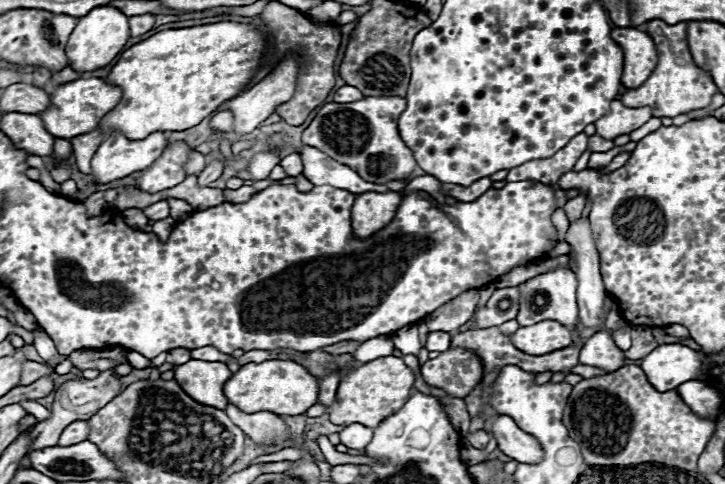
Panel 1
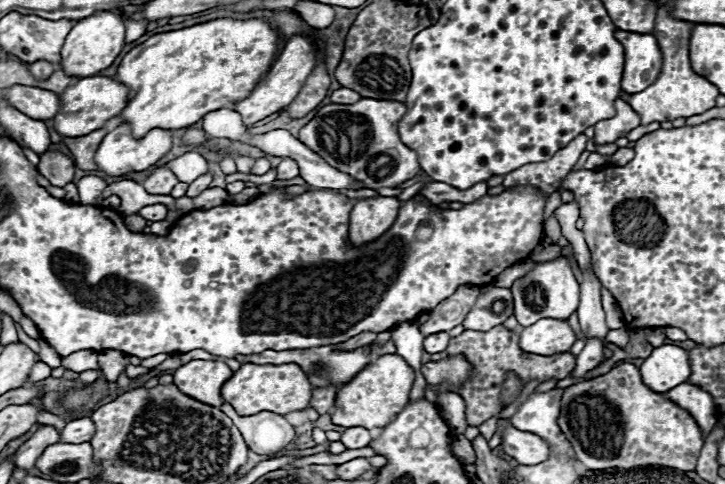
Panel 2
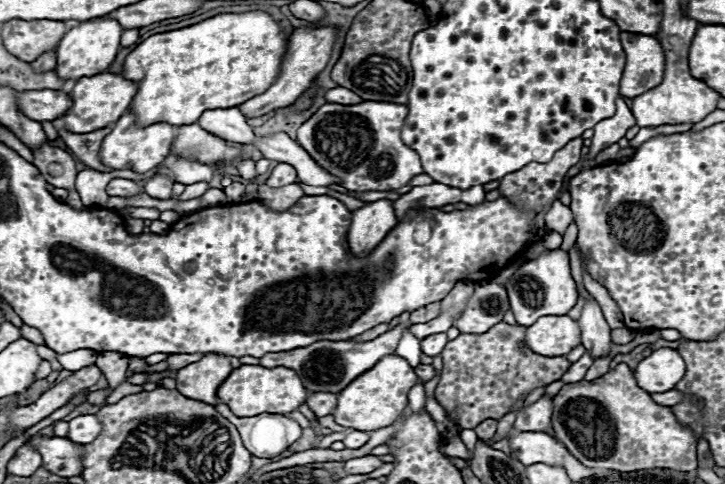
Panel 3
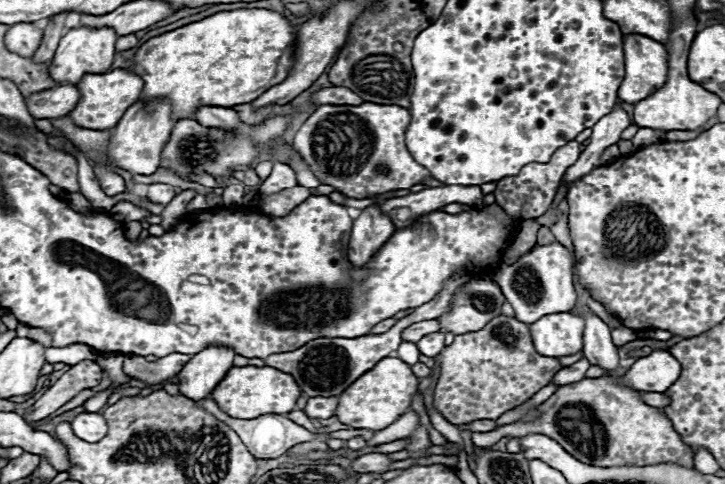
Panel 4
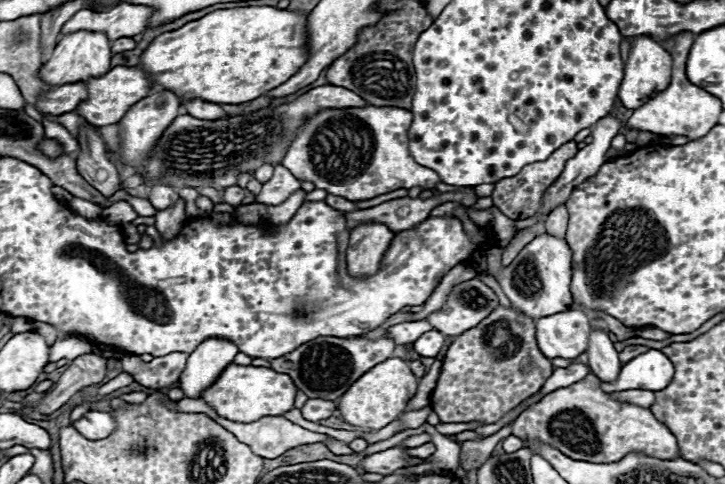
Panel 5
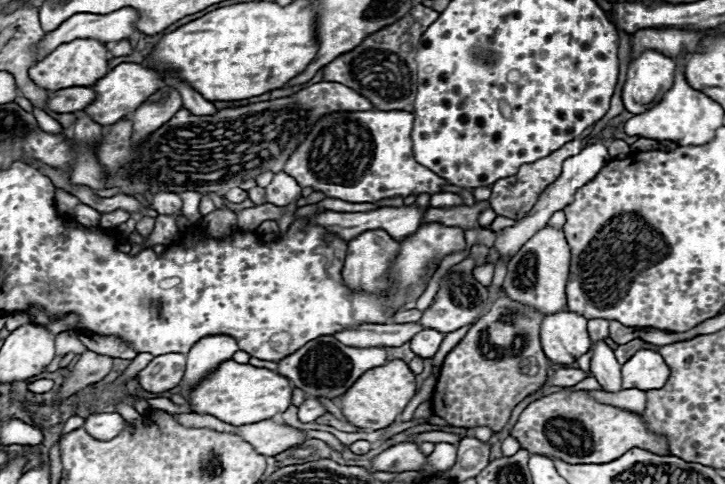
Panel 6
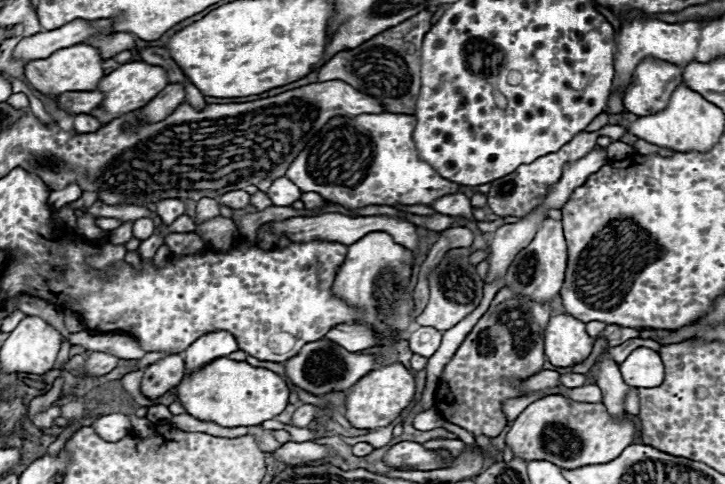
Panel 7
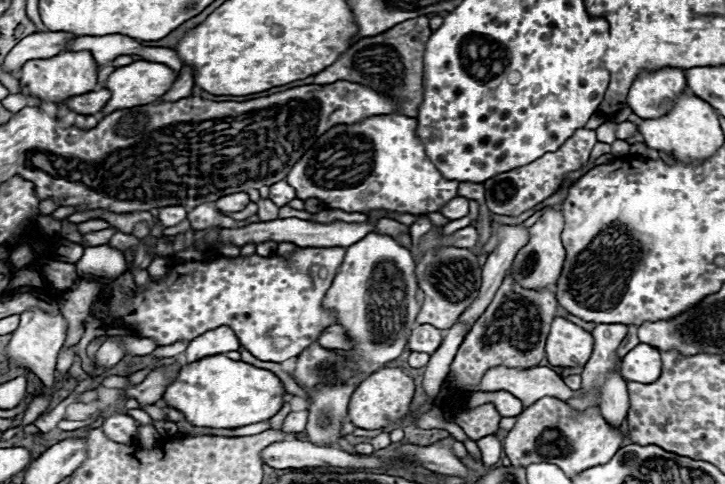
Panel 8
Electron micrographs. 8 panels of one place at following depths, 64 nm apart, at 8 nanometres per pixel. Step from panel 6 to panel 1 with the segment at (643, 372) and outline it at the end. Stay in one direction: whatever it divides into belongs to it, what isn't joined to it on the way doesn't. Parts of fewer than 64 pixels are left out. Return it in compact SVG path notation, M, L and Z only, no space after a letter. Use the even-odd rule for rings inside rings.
M662 344L640 360L640 368L656 390L668 392L688 380L702 378L702 360L704 354L688 346Z

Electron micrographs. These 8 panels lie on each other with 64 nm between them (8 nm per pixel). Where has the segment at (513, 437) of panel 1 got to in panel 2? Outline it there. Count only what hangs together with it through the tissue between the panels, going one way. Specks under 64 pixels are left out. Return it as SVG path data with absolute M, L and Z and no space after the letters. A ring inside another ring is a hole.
M512 424L504 426L502 448L508 456L512 456L514 460L518 460L520 464L526 464L526 466L544 462L550 452L548 444L542 438L538 438L536 434L530 434L530 432L522 432L522 430L514 428Z

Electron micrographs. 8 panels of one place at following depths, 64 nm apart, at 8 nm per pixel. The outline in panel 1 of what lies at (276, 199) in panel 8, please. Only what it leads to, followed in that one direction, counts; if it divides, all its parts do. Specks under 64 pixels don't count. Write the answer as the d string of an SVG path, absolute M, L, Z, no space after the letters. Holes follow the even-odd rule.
M288 154L286 158L282 158L282 162L280 162L280 166L288 172L288 176L300 176L302 174L302 168L304 168L304 164L302 164L302 158L300 158L300 154Z

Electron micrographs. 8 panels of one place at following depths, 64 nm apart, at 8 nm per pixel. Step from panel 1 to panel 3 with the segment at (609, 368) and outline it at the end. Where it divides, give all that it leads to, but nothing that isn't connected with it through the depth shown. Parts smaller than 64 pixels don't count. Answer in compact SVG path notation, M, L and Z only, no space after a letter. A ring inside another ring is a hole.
M584 352L584 356L582 356L580 360L576 360L576 362L570 366L570 370L568 370L560 380L566 382L566 384L570 384L570 382L580 382L580 380L584 380L584 374L586 374L586 370L588 370L592 364L594 364L594 356L592 356L590 352Z

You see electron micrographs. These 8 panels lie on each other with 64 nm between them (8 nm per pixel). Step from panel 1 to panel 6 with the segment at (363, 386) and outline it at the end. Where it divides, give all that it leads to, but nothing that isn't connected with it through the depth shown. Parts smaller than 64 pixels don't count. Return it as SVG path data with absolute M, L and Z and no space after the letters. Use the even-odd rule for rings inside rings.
M390 360L384 366L376 366L374 370L368 370L350 386L350 390L342 396L342 414L344 418L358 426L368 430L380 430L390 426L398 414L406 408L410 398L416 394L416 380L412 370L404 360Z

